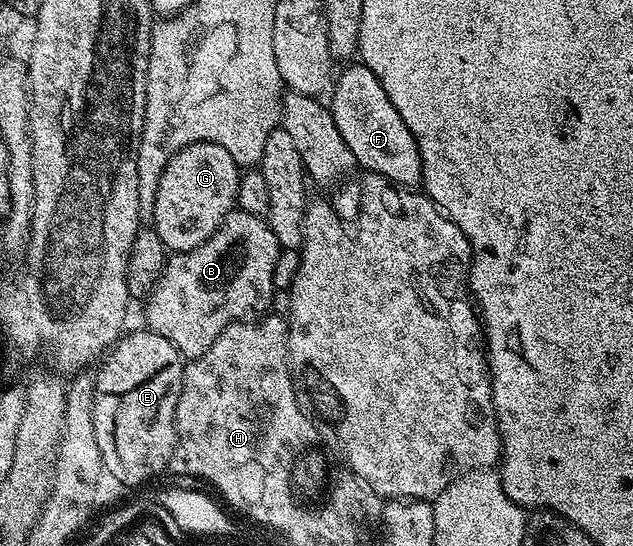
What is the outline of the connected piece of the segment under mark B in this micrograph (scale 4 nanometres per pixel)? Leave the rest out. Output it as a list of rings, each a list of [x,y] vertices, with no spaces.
[[[232,210],[227,213],[227,217],[223,219],[217,226],[217,230],[205,242],[201,242],[199,246],[188,252],[174,253],[166,261],[163,269],[160,270],[159,277],[155,285],[152,286],[150,292],[145,297],[145,305],[143,308],[143,316],[147,319],[146,327],[150,331],[161,334],[173,345],[179,352],[180,357],[194,358],[202,354],[205,350],[209,350],[209,346],[213,346],[213,342],[221,334],[221,330],[225,330],[225,326],[229,326],[235,320],[241,320],[250,317],[252,314],[258,313],[263,303],[273,295],[273,266],[279,257],[281,249],[277,238],[273,234],[273,230],[268,226],[266,219],[261,216],[254,216],[253,214],[245,214],[238,210]]]

